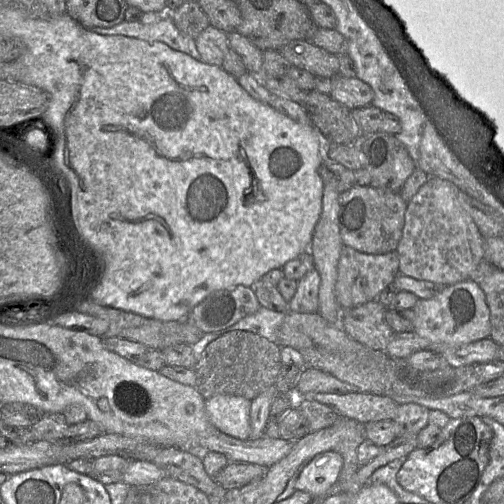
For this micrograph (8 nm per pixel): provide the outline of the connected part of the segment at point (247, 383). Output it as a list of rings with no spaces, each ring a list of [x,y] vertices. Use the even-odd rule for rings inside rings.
[[[235,330],[210,342],[193,369],[196,371],[195,388],[208,399],[214,395],[242,396],[250,401],[275,385],[283,365],[281,347],[263,336],[244,330]]]

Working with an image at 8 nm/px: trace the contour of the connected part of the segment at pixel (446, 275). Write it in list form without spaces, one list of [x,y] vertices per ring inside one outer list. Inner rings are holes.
[[[430,178],[408,202],[402,237],[395,250],[400,274],[439,285],[469,279],[484,259],[484,238],[466,212],[466,197],[449,181]]]

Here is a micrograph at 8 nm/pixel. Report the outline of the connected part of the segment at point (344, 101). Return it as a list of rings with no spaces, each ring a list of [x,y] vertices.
[[[332,77],[330,96],[349,110],[364,108],[373,103],[371,87],[357,77]]]

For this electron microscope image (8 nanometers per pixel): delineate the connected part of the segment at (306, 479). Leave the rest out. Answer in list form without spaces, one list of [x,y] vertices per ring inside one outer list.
[[[331,450],[320,453],[301,470],[295,482],[295,488],[308,492],[313,498],[325,497],[337,485],[342,466],[343,458],[338,452]]]

